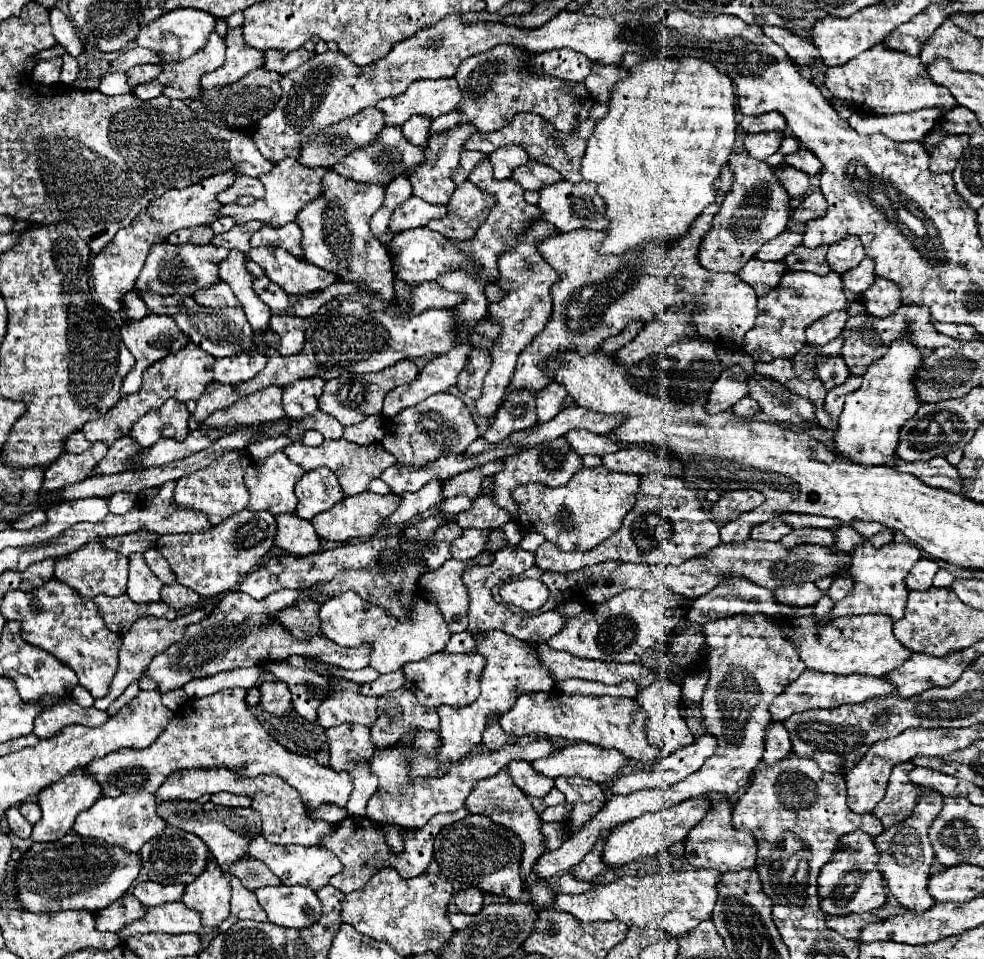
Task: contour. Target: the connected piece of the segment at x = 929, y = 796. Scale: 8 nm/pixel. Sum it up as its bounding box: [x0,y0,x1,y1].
[874,790,942,912]

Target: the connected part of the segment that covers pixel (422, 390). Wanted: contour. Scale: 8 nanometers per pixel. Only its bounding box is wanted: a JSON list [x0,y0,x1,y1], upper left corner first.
[382,338,470,418]

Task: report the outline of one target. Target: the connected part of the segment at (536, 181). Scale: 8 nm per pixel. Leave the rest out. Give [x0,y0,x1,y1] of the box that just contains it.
[512,160,562,190]

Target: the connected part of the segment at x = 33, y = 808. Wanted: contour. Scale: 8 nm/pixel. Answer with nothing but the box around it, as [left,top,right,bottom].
[20,802,40,824]

